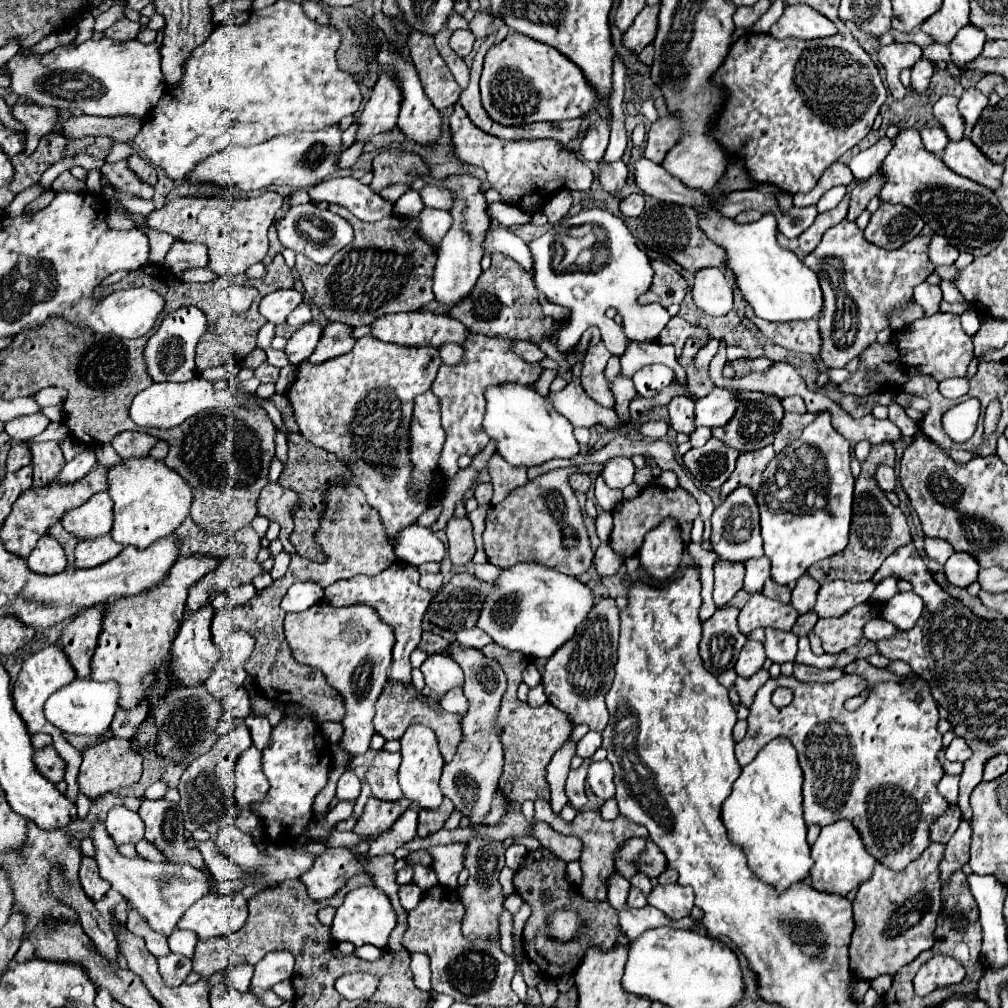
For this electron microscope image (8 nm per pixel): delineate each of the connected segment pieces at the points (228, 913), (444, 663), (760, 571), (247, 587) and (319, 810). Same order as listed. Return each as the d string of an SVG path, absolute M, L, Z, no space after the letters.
M208 892L194 902L178 922L178 928L192 930L200 940L212 936L230 936L238 932L248 918L248 900L242 892L228 896Z
M434 652L430 654L424 664L422 664L422 674L426 678L426 686L432 688L432 692L442 696L454 686L462 686L462 668L456 664L456 660L444 652Z
M766 556L756 560L746 560L743 589L750 595L761 592L766 580L770 577L771 563Z
M240 584L240 586L236 586L236 588L228 594L228 602L230 602L232 606L246 604L246 602L254 596L254 592L256 592L254 584Z
M332 768L330 778L328 778L328 786L314 800L316 802L316 814L326 814L330 810L330 802L332 802L334 794L336 794L336 782L338 782L342 772L344 772L344 768Z

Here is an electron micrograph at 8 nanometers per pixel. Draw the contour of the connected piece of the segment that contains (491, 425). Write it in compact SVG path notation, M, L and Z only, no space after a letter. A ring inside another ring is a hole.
M502 384L502 386L492 386L486 392L486 416L484 416L484 430L486 434L496 440L496 450L508 460L512 466L538 466L550 458L574 458L580 454L580 444L572 434L572 424L560 416L548 398L540 396L534 392L532 386L520 386L520 384Z

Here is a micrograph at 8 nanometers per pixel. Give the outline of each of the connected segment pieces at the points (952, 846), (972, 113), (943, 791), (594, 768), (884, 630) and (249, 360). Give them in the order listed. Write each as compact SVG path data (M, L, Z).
M966 818L960 820L958 830L946 844L946 856L942 860L942 886L948 882L948 876L956 870L960 870L968 862L970 852L970 840L972 840L972 826Z
M970 86L962 92L960 102L958 102L958 110L960 110L968 128L976 126L976 120L980 120L980 112L984 112L986 106L988 106L988 96L978 92L974 86Z
M944 774L937 785L939 793L948 801L949 804L957 804L959 794L958 775Z
M608 760L602 762L592 762L588 768L588 784L594 790L596 796L600 796L602 800L608 800L614 796L614 772L612 766L608 764Z
M874 618L864 626L864 636L868 640L884 640L884 638L892 638L896 634L896 626L884 618Z
M256 348L256 350L252 350L252 352L244 358L242 364L244 364L246 368L252 368L252 370L254 370L254 368L258 368L264 360L266 360L266 352L260 350L260 348Z

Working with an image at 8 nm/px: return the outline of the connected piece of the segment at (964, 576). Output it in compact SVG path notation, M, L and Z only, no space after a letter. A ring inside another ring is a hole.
M956 552L948 558L944 564L944 574L950 584L954 586L968 586L978 578L980 566L976 564L974 556L968 556L966 552Z

